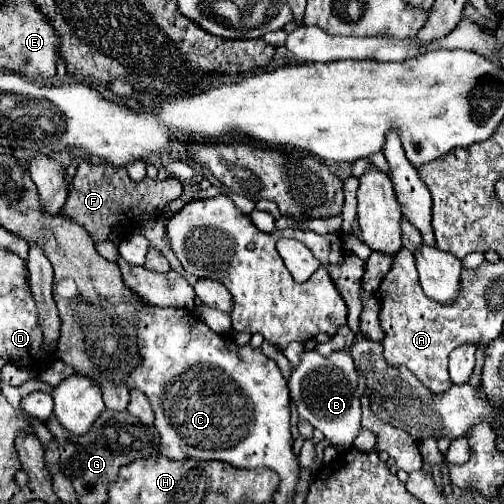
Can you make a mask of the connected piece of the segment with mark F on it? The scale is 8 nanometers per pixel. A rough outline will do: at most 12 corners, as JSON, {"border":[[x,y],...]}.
{"border":[[77,167],[61,213],[95,241],[159,217],[183,185]]}

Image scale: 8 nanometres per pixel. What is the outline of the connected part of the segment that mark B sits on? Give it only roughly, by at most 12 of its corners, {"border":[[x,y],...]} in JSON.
{"border":[[303,351],[289,377],[299,417],[337,451],[361,431],[347,351]]}

